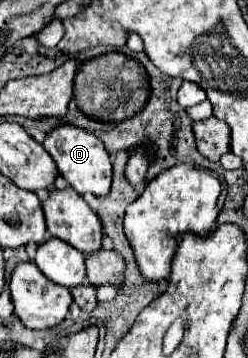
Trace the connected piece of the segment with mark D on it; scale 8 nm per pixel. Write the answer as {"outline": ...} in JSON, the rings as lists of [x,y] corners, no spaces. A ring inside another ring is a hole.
{"outline":[[[61,124],[45,136],[43,148],[55,160],[55,164],[59,168],[59,174],[79,194],[91,192],[95,196],[103,196],[103,194],[109,192],[109,188],[111,188],[111,158],[105,150],[103,142],[95,134],[91,134],[91,132],[87,132],[79,126],[73,126],[73,124]]]}

